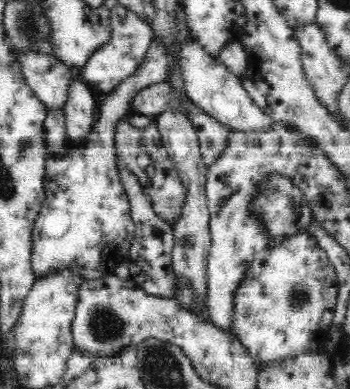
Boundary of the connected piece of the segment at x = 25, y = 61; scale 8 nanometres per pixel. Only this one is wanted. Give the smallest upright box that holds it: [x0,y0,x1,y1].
[16,50,74,109]

